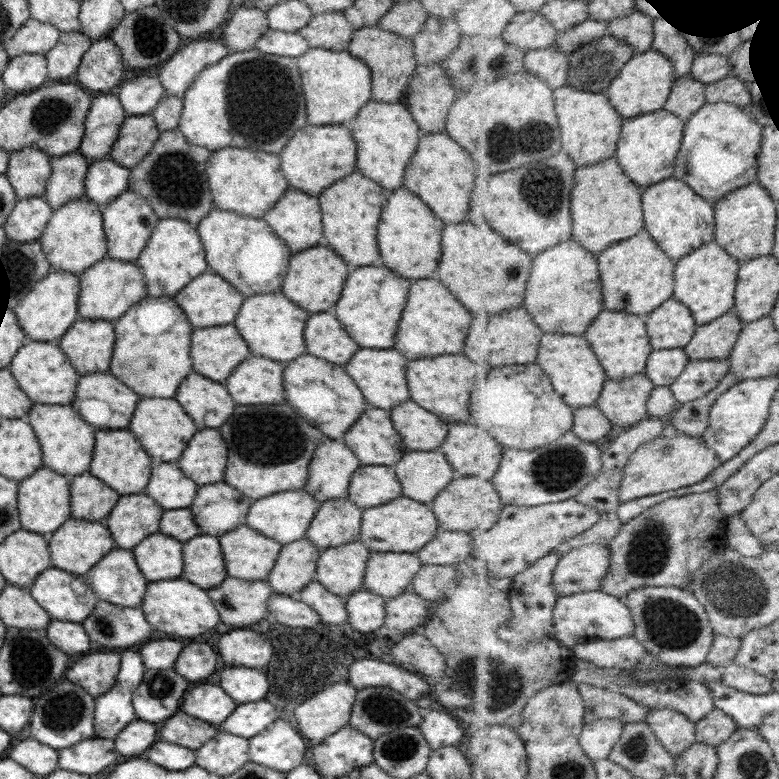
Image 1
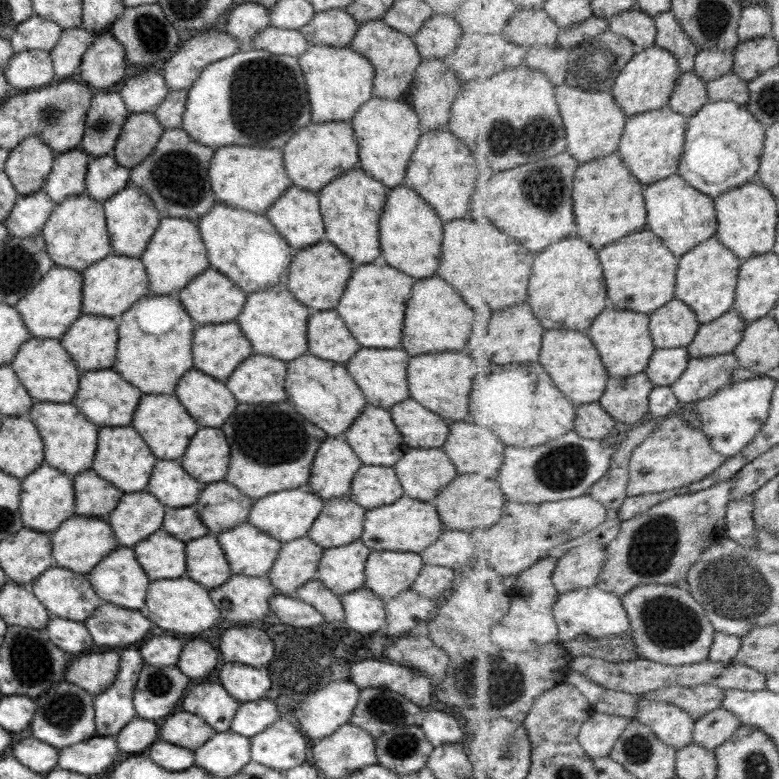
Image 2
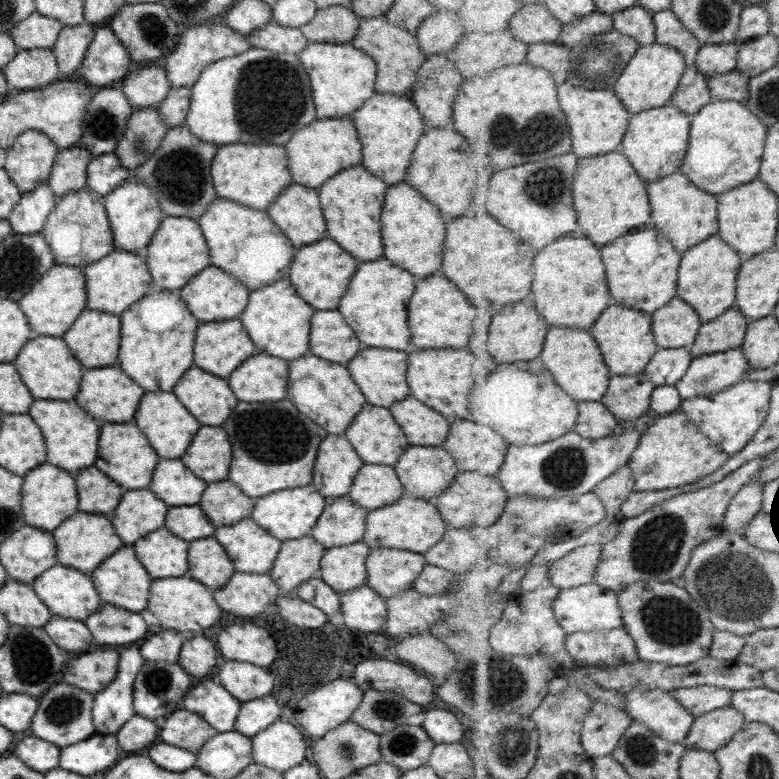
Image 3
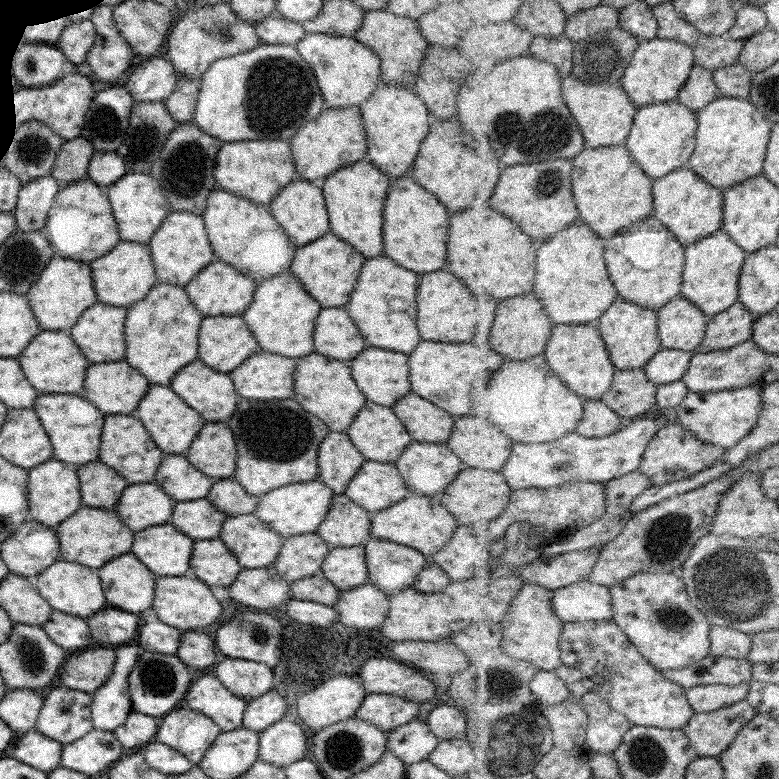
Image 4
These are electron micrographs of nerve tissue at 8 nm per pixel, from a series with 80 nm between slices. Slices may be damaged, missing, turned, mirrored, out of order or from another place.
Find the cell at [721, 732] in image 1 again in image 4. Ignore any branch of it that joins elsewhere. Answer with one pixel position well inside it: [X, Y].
[711, 732]

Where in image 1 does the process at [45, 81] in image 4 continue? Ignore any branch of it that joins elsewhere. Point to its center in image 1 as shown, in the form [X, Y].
[24, 73]

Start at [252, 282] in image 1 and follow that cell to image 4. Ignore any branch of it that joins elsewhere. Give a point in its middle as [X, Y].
[242, 233]

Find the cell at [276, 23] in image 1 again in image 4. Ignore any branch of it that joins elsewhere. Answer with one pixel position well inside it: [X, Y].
[301, 5]

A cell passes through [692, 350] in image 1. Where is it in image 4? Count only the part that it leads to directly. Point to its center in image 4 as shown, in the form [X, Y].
[735, 326]

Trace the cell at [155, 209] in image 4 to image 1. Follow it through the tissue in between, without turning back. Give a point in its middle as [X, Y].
[127, 221]

